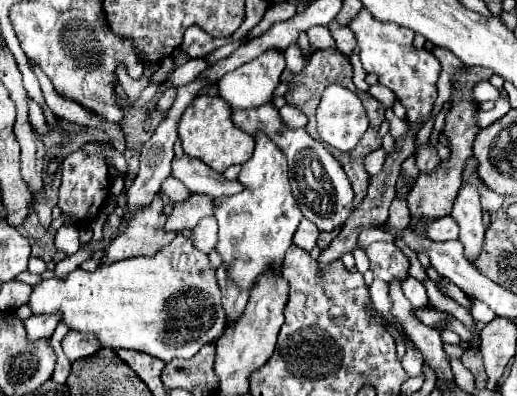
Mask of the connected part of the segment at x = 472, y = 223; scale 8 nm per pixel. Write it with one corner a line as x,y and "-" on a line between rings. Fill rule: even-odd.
465,186
455,198
451,218
459,224
459,242
465,248
465,258
473,264
485,242
485,226
481,224
481,204
477,188

